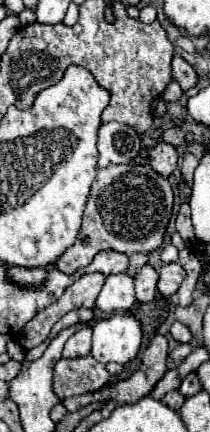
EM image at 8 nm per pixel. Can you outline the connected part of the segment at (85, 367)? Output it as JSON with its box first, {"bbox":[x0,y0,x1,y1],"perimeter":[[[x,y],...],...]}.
{"bbox":[53,356,109,400],"perimeter":[[[93,356],[83,358],[61,358],[55,364],[55,376],[53,376],[53,390],[63,400],[69,396],[95,392],[101,386],[109,382],[109,372],[101,362],[97,362]]]}

